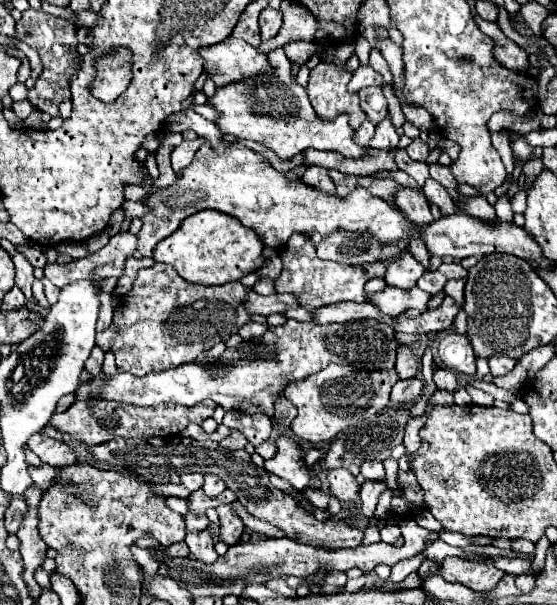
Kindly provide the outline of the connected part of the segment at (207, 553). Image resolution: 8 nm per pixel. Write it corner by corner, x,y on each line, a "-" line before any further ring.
210,530
186,532
184,542
188,544
188,548
196,560
200,560
204,564
214,564
218,560
218,552
214,550
214,540
212,540

